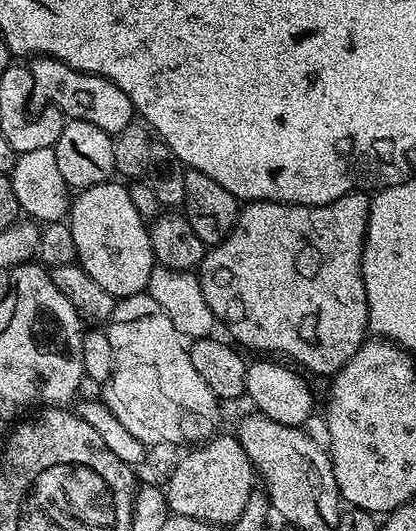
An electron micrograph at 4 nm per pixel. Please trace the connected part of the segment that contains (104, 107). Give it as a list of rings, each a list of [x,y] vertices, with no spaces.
[[[42,57],[40,61],[41,66],[32,67],[33,89],[45,97],[46,103],[58,106],[66,119],[95,124],[95,128],[103,128],[103,132],[110,136],[123,132],[135,121],[135,111],[127,92],[120,90],[111,80],[101,74],[82,74],[58,58]]]

